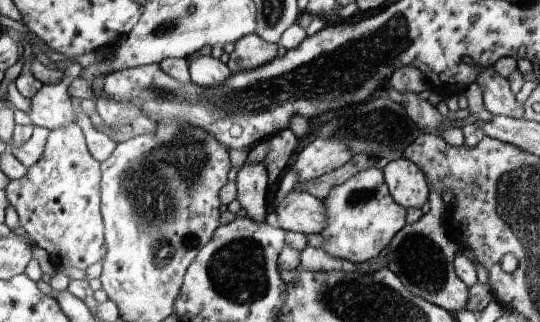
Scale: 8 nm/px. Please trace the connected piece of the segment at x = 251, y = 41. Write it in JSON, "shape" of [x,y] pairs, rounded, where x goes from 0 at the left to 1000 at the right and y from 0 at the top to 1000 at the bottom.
{"shape":[[[474,102],[456,109],[435,134],[420,202],[430,227],[459,224],[513,180],[517,146],[481,118]]]}

